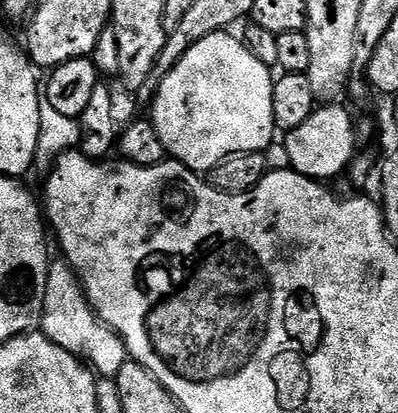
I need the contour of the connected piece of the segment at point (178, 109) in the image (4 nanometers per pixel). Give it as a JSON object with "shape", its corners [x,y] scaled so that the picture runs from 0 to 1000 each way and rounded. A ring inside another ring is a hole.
{"shape":[[[555,80],[550,85],[530,85],[508,99],[497,99],[460,133],[447,148],[447,157],[437,157],[437,167],[427,167],[422,184],[402,199],[402,211],[392,220],[392,237],[379,242],[377,249],[377,259],[382,259],[377,286],[384,303],[392,308],[392,320],[407,341],[415,368],[420,368],[440,392],[467,400],[480,414],[520,419],[530,414],[538,400],[548,400],[548,390],[558,390],[588,370],[666,366],[688,341],[688,329],[696,324],[693,295],[688,293],[688,235],[683,232],[686,199],[686,165],[658,157],[658,148],[648,148],[648,138],[638,138],[638,128],[628,128],[628,119],[613,107],[611,92],[593,87],[590,94],[583,80]]]}

